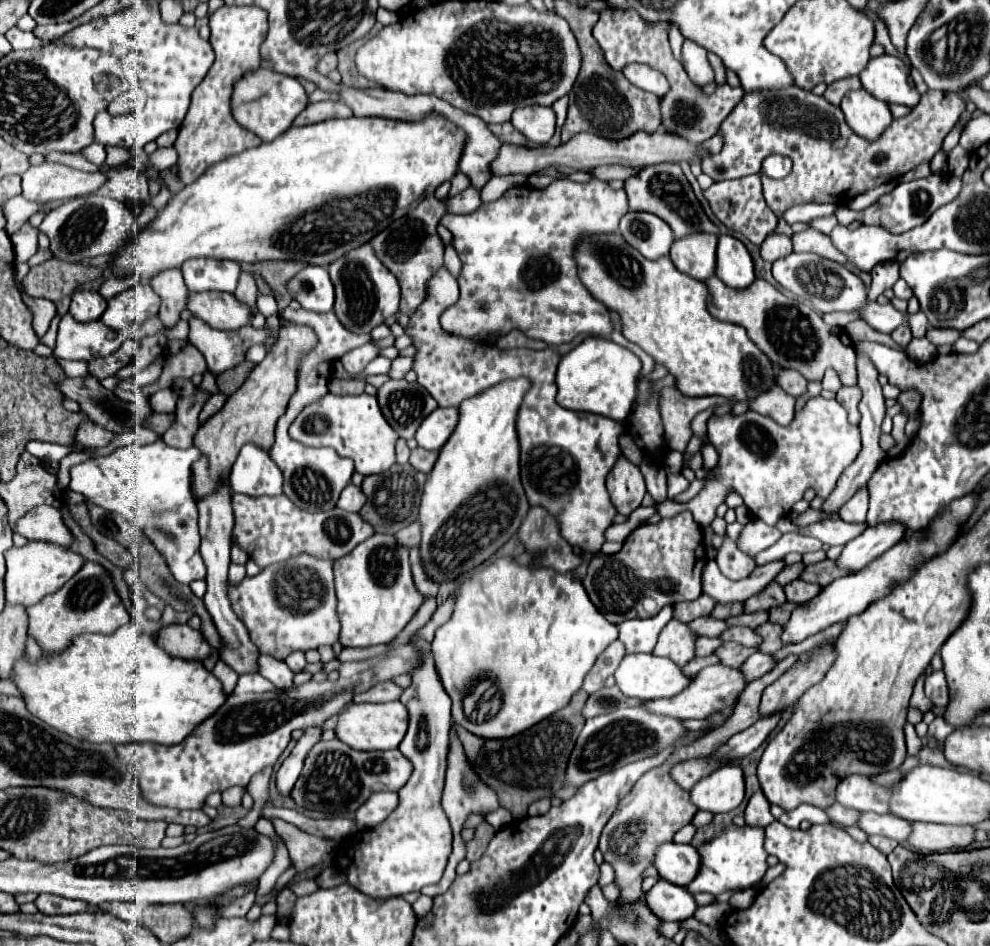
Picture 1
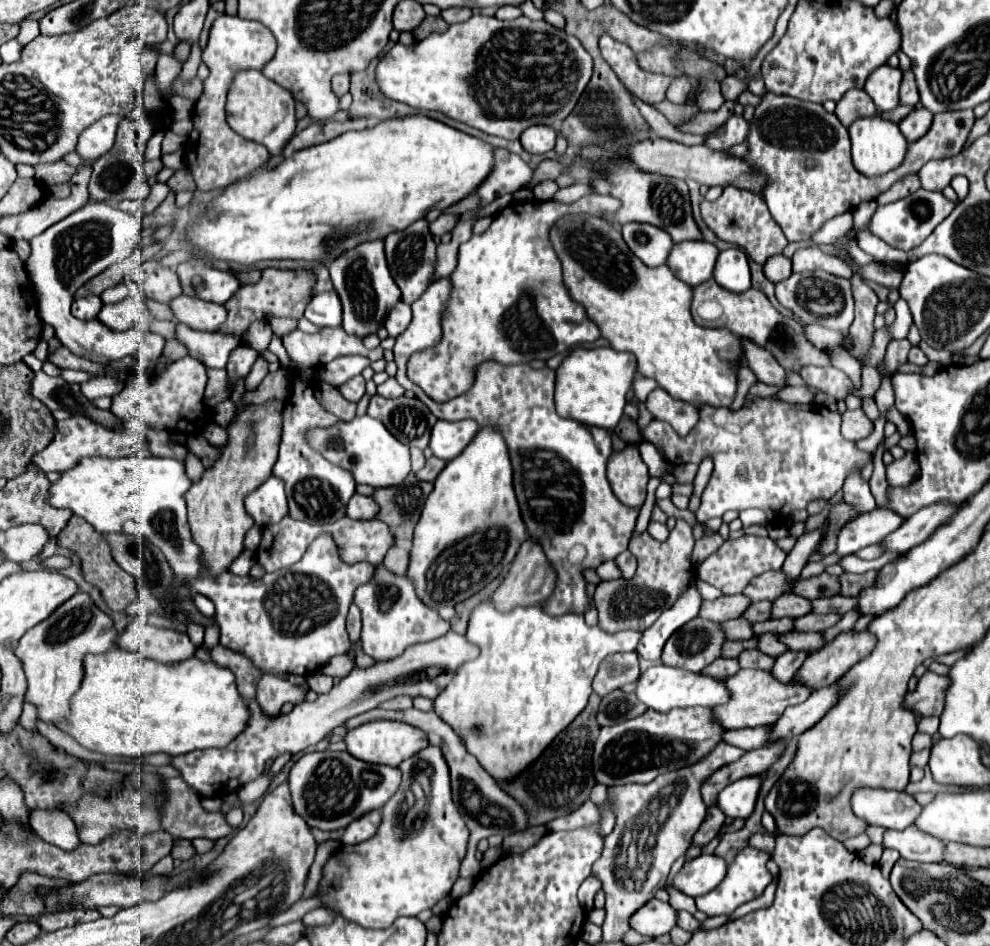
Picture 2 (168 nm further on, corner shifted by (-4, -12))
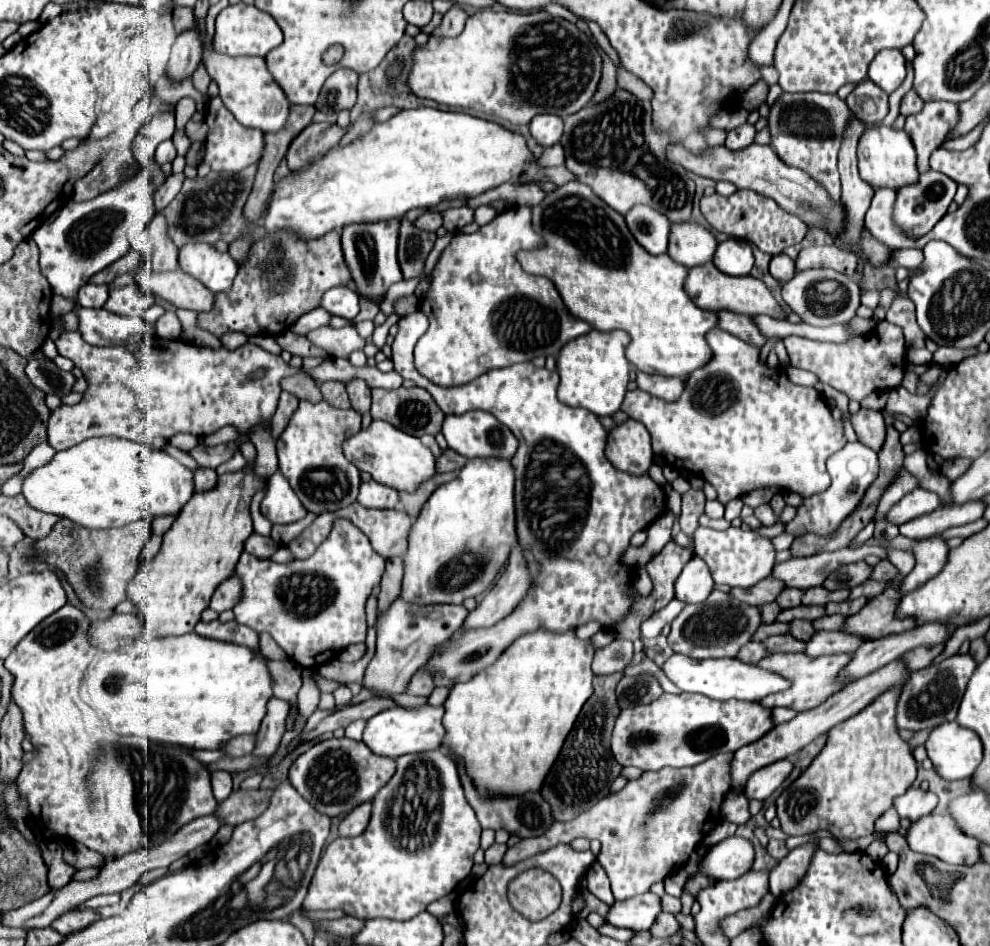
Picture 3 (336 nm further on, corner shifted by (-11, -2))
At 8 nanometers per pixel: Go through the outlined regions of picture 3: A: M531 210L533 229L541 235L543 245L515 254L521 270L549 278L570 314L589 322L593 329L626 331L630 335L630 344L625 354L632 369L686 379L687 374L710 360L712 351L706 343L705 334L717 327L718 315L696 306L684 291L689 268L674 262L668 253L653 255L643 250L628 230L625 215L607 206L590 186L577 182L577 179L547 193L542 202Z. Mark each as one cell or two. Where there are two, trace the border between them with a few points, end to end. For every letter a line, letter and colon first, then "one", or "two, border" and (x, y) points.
A: one

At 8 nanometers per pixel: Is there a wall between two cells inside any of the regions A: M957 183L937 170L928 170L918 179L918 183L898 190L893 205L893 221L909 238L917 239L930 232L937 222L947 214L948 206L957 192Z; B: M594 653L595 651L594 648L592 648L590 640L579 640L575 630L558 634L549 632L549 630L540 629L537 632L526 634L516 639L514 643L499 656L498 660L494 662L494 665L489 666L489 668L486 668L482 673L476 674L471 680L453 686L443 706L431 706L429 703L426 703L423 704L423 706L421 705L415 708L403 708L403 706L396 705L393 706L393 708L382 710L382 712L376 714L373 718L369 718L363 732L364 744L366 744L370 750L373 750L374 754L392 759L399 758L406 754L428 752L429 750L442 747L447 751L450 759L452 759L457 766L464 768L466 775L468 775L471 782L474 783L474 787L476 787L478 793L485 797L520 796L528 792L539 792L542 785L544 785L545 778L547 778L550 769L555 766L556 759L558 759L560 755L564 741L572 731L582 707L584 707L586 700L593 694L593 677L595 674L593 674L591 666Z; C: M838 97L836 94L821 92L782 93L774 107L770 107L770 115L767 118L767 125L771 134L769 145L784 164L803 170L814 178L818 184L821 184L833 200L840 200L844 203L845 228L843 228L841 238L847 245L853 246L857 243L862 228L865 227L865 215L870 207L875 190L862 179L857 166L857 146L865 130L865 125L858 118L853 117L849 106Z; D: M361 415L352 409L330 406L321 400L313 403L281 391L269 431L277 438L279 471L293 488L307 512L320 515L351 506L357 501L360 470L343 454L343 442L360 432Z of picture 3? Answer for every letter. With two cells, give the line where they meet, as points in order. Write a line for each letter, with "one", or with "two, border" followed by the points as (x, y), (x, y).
A: one
B: two, border (443, 705), (442, 724), (445, 734), (441, 738), (441, 746)
C: two, border (853, 117), (844, 128), (837, 151), (836, 165), (840, 179), (840, 199)
D: two, border (301, 401), (287, 421), (278, 439)

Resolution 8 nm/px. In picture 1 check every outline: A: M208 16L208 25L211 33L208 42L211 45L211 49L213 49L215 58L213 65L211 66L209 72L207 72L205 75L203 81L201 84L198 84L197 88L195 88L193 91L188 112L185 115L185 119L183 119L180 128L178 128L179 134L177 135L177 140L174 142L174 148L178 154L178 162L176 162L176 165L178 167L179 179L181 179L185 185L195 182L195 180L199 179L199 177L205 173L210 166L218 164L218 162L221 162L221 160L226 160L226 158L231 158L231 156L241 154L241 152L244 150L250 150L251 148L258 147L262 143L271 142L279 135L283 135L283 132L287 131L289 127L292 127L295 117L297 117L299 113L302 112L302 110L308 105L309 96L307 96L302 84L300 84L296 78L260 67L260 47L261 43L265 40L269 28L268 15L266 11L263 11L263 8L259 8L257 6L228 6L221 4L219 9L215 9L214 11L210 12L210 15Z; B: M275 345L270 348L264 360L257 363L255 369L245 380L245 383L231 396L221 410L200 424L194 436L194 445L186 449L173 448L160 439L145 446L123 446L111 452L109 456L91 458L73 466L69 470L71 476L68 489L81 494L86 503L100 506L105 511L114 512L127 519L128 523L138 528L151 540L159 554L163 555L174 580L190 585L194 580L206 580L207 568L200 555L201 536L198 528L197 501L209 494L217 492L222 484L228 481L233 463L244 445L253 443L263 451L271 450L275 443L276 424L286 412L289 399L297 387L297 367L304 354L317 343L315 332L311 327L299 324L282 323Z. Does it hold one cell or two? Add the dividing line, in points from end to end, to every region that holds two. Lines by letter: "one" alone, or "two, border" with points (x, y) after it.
A: two, border (260, 67), (247, 71), (233, 85), (230, 113), (239, 124), (252, 131), (262, 142)
B: two, border (194, 444), (200, 453), (198, 459), (191, 466), (192, 490), (196, 501)

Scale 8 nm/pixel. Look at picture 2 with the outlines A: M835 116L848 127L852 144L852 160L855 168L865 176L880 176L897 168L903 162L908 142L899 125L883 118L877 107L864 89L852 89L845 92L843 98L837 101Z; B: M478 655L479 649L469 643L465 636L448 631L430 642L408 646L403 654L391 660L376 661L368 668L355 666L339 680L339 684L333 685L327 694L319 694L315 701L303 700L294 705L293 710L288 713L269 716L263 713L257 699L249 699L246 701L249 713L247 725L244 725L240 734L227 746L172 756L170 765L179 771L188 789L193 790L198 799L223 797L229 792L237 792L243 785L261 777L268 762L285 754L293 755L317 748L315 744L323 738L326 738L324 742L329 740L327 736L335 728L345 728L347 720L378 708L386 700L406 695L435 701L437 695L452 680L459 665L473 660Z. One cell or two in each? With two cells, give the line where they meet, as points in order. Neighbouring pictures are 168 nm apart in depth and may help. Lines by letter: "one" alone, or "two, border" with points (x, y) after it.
A: two, border (877, 113), (857, 117), (847, 126)
B: one

